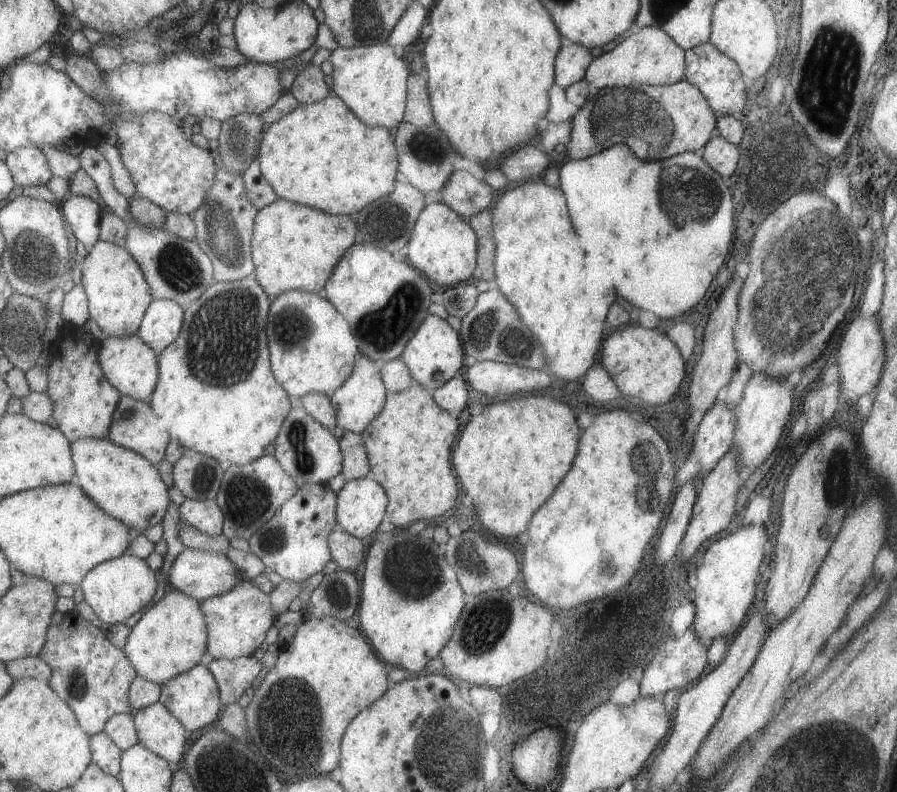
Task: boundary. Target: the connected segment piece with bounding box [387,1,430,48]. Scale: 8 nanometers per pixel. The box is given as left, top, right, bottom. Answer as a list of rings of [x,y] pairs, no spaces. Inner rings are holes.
[[[413,1],[412,5],[407,9],[407,12],[397,23],[387,44],[393,48],[397,48],[397,46],[407,48],[407,46],[411,46],[413,42],[417,42],[417,40],[420,40],[419,36],[421,36],[421,32],[423,32],[425,22],[429,20],[429,16],[427,8],[423,8],[421,2]]]

